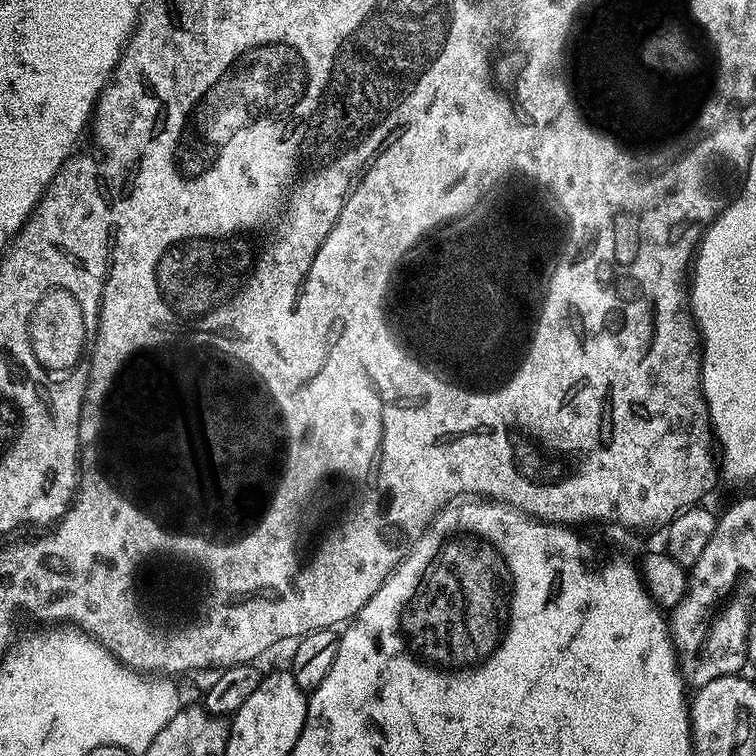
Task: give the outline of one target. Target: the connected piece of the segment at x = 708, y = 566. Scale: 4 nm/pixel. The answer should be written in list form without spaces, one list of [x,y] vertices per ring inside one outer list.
[[[711,537],[706,550],[702,550],[702,558],[698,558],[698,562],[694,562],[690,570],[688,589],[675,608],[671,609],[670,639],[673,648],[676,649],[678,671],[693,689],[701,688],[708,682],[708,678],[698,674],[698,670],[694,670],[698,664],[696,652],[702,652],[700,642],[712,644],[712,632],[714,632],[712,626],[716,616],[714,616],[714,606],[708,606],[708,602],[714,600],[714,596],[722,592],[722,588],[730,589],[730,586],[734,586],[734,577],[736,577],[736,568],[730,566],[730,560],[726,558],[726,548],[722,548],[718,540]]]

